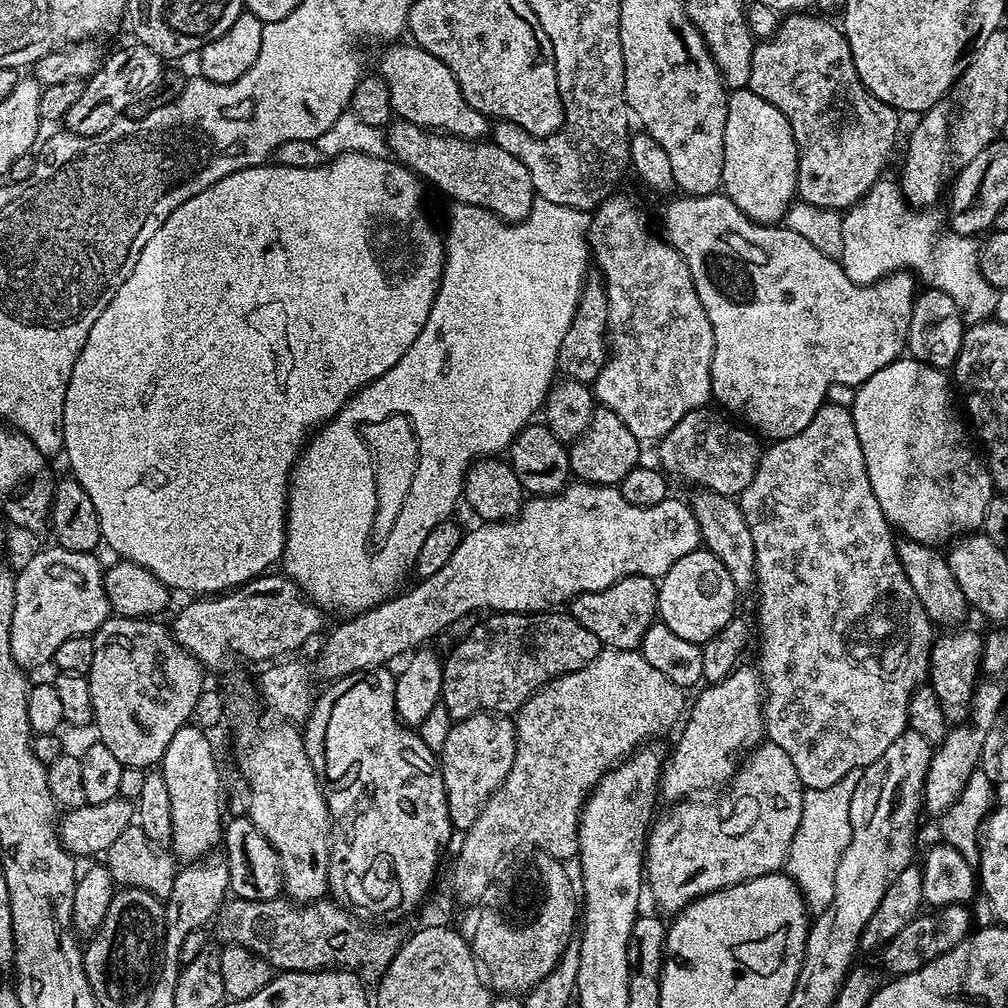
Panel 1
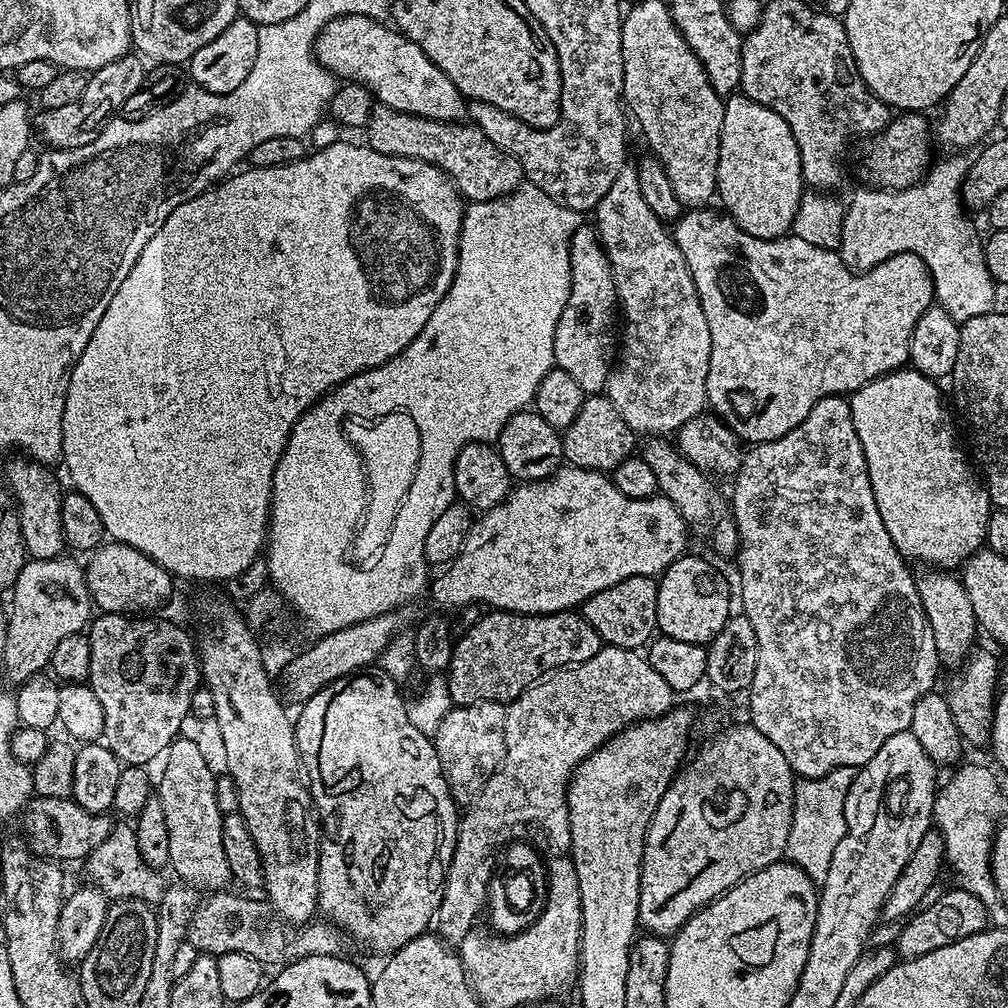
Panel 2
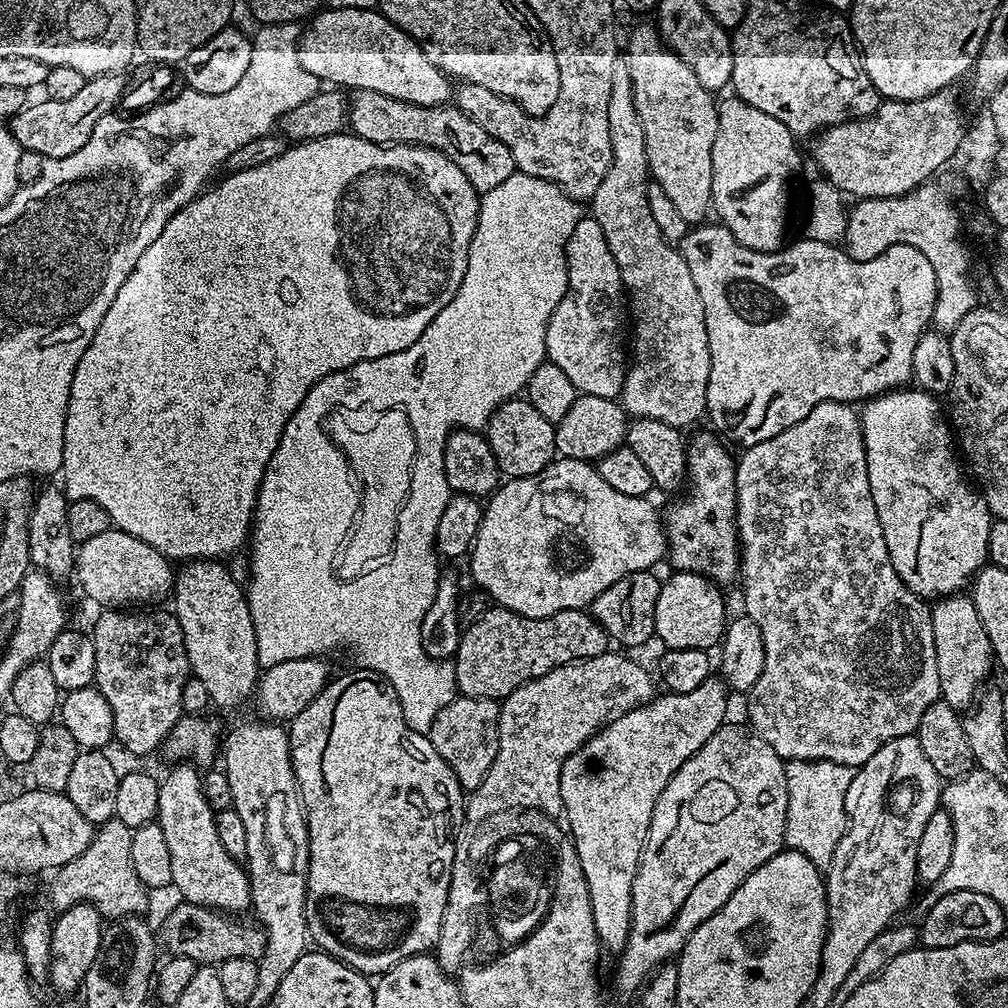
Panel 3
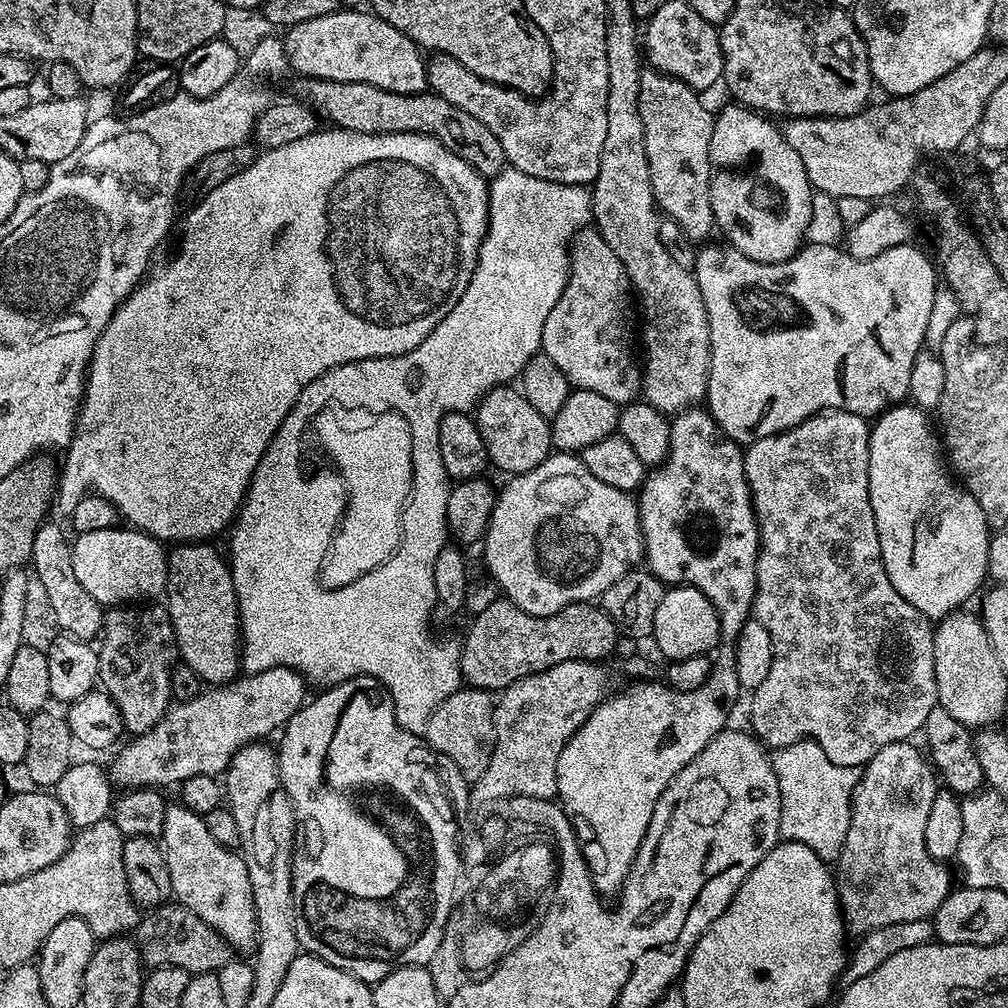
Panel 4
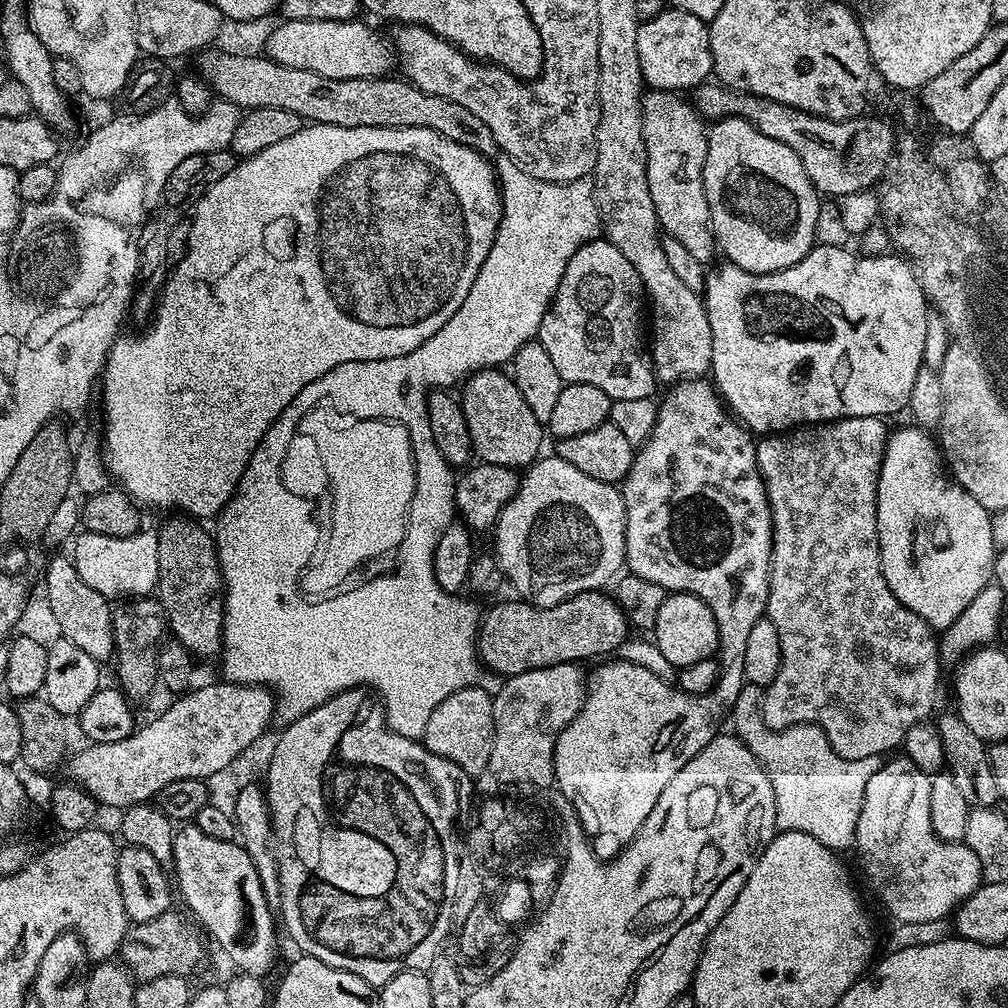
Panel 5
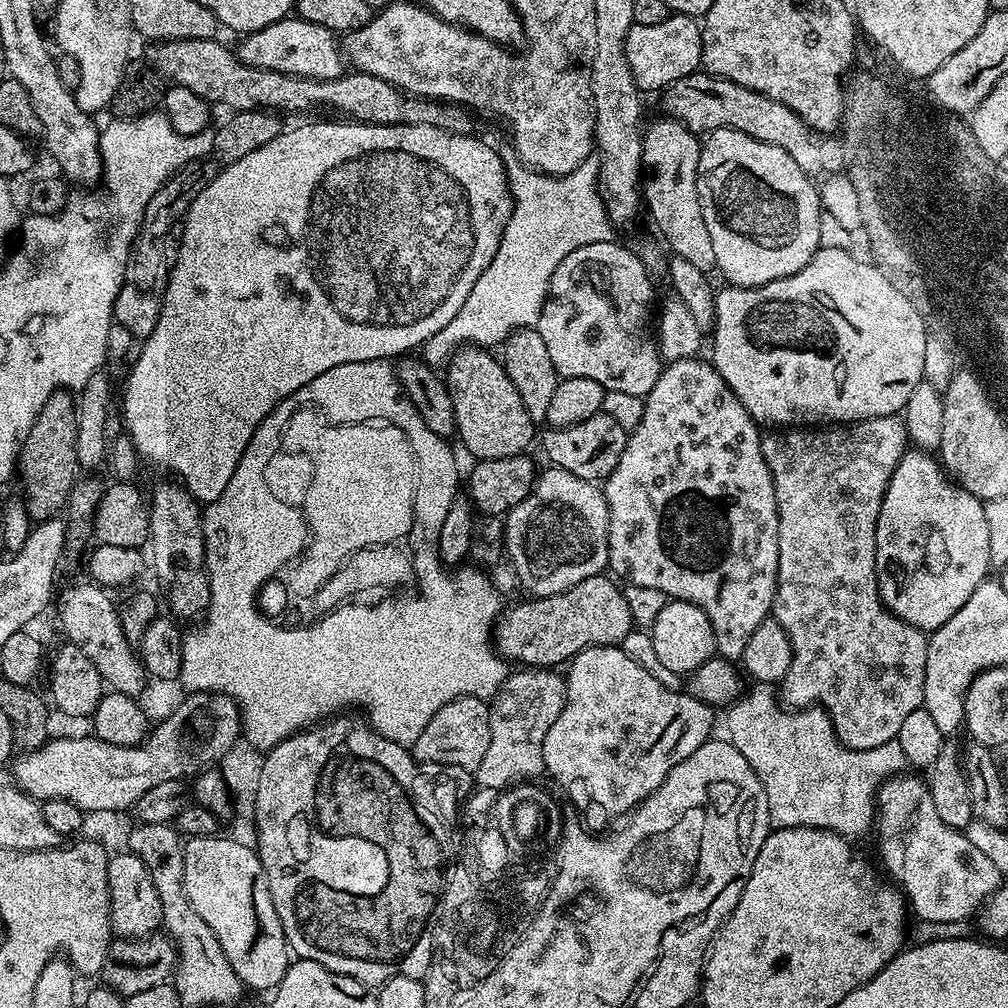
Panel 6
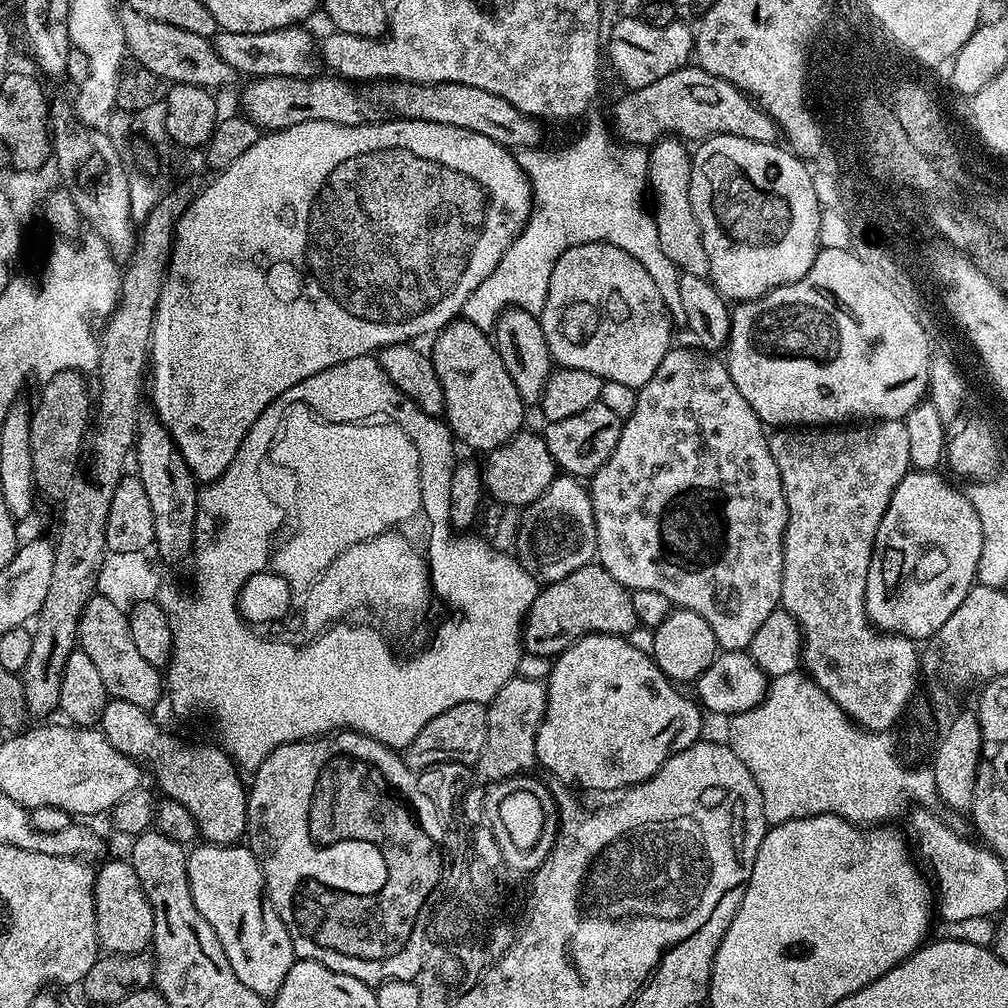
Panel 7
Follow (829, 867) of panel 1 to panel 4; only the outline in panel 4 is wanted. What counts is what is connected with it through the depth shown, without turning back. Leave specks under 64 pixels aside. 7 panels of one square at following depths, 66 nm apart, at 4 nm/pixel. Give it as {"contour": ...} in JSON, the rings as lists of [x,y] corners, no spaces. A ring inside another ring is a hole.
{"contour":[[[799,740],[785,748],[777,748],[770,759],[782,798],[781,837],[810,846],[810,850],[826,862],[839,860],[846,842],[846,830],[850,830],[852,795],[860,781],[861,769],[830,762],[822,746],[813,740]]]}

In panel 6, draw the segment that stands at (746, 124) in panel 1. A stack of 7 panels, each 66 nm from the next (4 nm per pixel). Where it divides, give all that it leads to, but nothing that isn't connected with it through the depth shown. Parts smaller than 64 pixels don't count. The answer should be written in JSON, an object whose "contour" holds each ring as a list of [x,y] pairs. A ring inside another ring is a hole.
{"contour":[[[720,128],[703,141],[698,158],[698,202],[702,202],[702,218],[706,218],[706,231],[710,233],[710,243],[714,246],[716,268],[728,279],[725,281],[729,285],[757,288],[766,282],[774,282],[778,278],[798,274],[798,270],[802,270],[802,266],[806,266],[810,262],[810,258],[821,248],[818,238],[818,222],[822,211],[820,194],[817,185],[812,185],[812,180],[813,177],[804,172],[802,166],[798,166],[798,162],[794,162],[794,158],[790,158],[790,154],[786,154],[786,150],[782,150],[778,146],[770,146],[770,142],[758,142],[758,138],[750,138],[750,134],[746,134],[742,130]]]}

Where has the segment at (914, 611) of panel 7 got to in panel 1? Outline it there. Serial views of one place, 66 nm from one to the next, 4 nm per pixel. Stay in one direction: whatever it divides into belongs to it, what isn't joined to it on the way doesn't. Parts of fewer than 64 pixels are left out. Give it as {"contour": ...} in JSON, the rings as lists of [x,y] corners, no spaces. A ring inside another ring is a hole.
{"contour":[[[901,358],[882,366],[882,370],[878,370],[878,374],[870,374],[870,378],[866,378],[866,382],[856,388],[856,397],[850,409],[854,418],[854,430],[858,430],[858,442],[862,442],[862,458],[866,462],[870,490],[874,490],[874,498],[878,498],[878,506],[882,506],[882,514],[897,533],[903,534],[909,540],[917,540],[933,546],[947,545],[949,542],[955,541],[961,534],[972,534],[983,529],[986,506],[990,506],[990,498],[994,494],[992,475],[988,473],[987,463],[977,449],[977,453],[972,449],[972,444],[968,441],[968,432],[964,429],[965,421],[962,419],[961,413],[959,411],[956,413],[952,409],[952,392],[954,396],[953,385],[950,383],[949,373],[945,369],[924,364],[921,360]]]}

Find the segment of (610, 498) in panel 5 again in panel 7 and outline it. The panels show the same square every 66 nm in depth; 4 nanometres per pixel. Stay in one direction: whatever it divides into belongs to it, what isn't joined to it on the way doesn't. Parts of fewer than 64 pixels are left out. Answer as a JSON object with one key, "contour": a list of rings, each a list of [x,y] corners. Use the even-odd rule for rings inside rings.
{"contour":[[[557,475],[551,486],[533,504],[523,509],[520,529],[516,532],[514,555],[520,565],[537,581],[551,582],[574,574],[582,566],[596,560],[596,527],[592,498],[579,479]]]}

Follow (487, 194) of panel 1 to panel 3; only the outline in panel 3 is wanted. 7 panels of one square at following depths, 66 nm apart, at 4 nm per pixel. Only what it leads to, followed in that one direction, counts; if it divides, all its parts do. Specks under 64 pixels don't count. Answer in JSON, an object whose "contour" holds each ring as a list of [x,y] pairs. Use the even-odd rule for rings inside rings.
{"contour":[[[358,88],[351,93],[348,101],[347,127],[353,136],[366,138],[366,142],[421,144],[423,148],[433,148],[446,154],[446,158],[450,158],[450,162],[454,162],[454,166],[458,166],[458,170],[470,178],[480,194],[494,190],[494,186],[502,186],[502,182],[506,182],[506,178],[518,170],[510,150],[506,150],[506,146],[502,146],[494,134],[486,134],[486,130],[482,130],[474,118],[467,116],[452,102],[438,106],[418,106],[414,102],[402,102],[386,94],[378,94],[378,90]]]}

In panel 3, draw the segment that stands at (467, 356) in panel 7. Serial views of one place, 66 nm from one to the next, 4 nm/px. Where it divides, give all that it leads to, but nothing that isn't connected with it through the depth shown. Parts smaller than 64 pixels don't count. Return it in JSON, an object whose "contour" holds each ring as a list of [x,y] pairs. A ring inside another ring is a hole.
{"contour":[[[526,398],[507,400],[501,408],[494,412],[488,420],[486,435],[490,450],[494,450],[494,458],[498,462],[501,473],[508,478],[538,474],[546,470],[546,466],[558,456],[555,427],[546,418],[542,418],[542,414],[538,414],[538,410],[534,410],[534,406]]]}

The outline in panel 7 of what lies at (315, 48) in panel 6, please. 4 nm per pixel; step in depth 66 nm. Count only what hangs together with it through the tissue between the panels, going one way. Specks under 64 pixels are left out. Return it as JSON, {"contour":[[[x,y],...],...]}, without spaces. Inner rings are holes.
{"contour":[[[304,26],[266,30],[262,34],[220,30],[211,37],[211,41],[218,58],[222,58],[222,62],[226,62],[226,66],[230,66],[244,78],[259,78],[261,76],[302,76],[308,78],[318,68],[317,61],[313,57],[313,61],[308,57],[308,51],[311,48],[313,51],[314,40],[312,44],[312,36],[304,29]]]}

